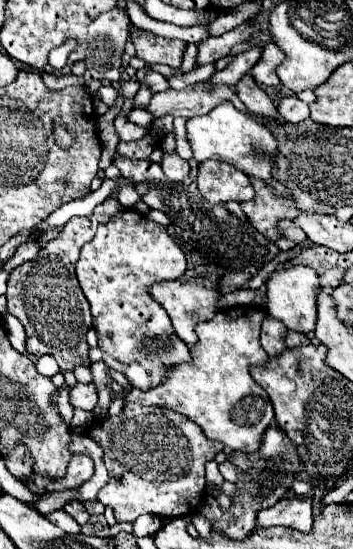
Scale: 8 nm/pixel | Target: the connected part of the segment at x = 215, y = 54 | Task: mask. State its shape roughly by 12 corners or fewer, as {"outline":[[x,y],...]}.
{"outline":[[241,24],[223,36],[197,44],[195,64],[225,58],[231,46],[249,40],[257,30]]}

